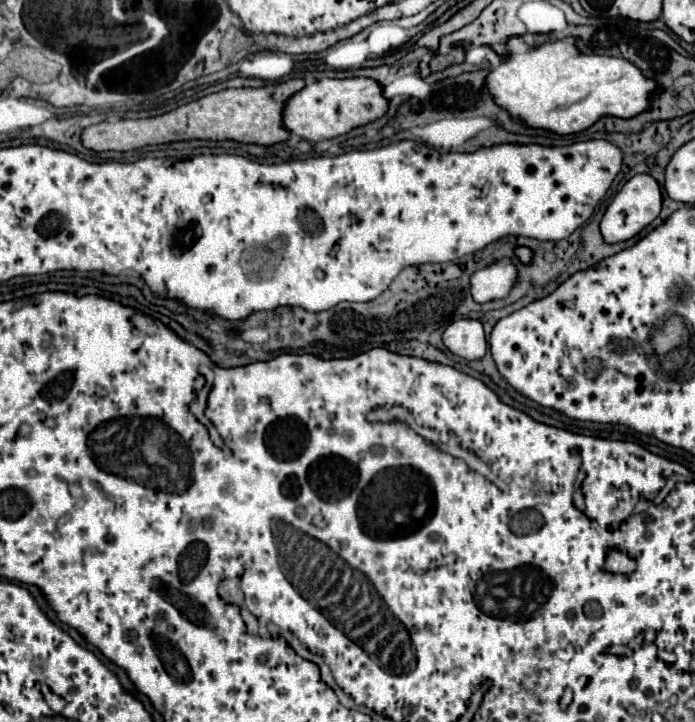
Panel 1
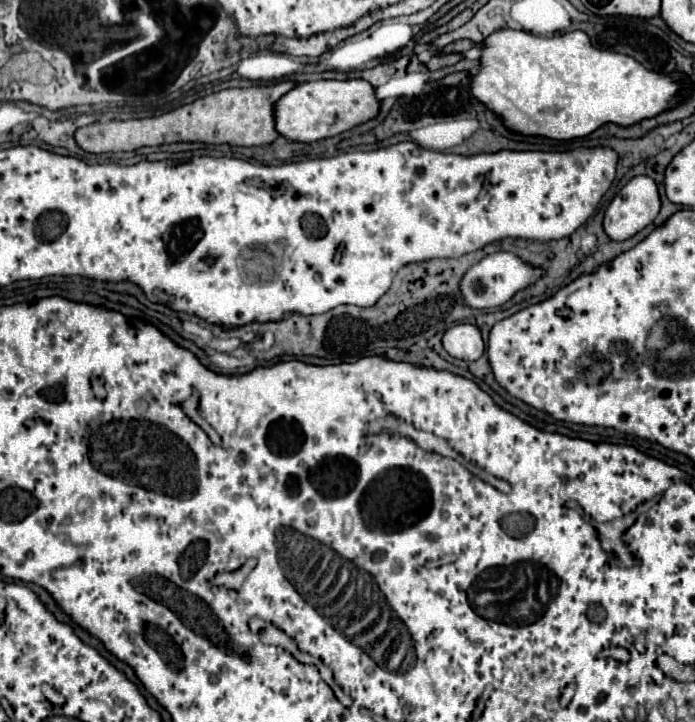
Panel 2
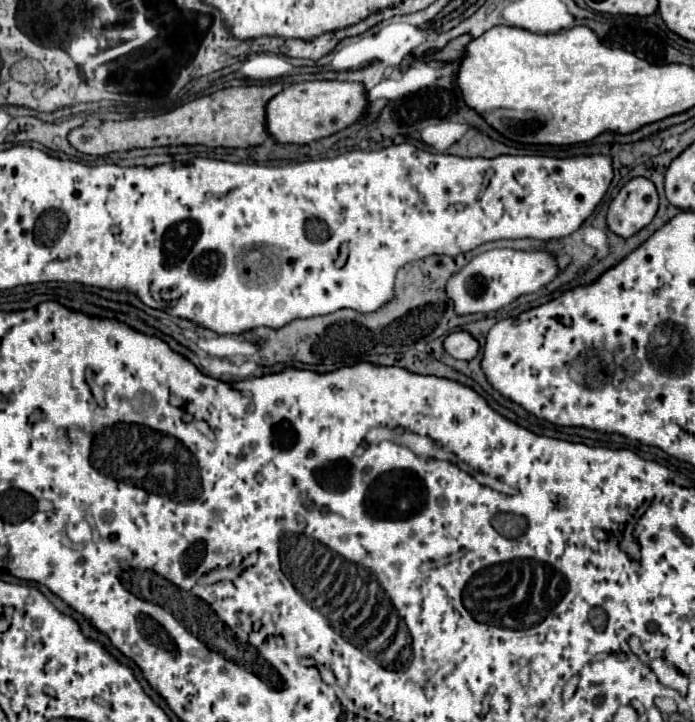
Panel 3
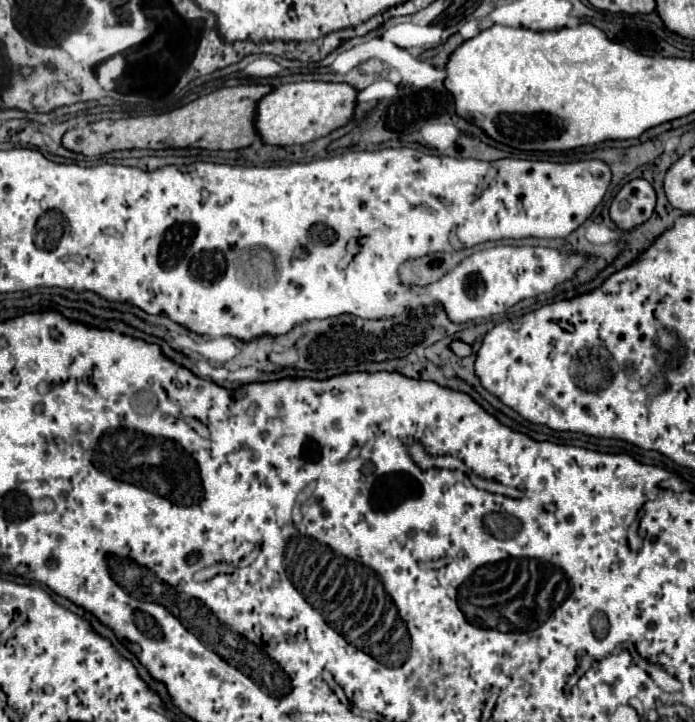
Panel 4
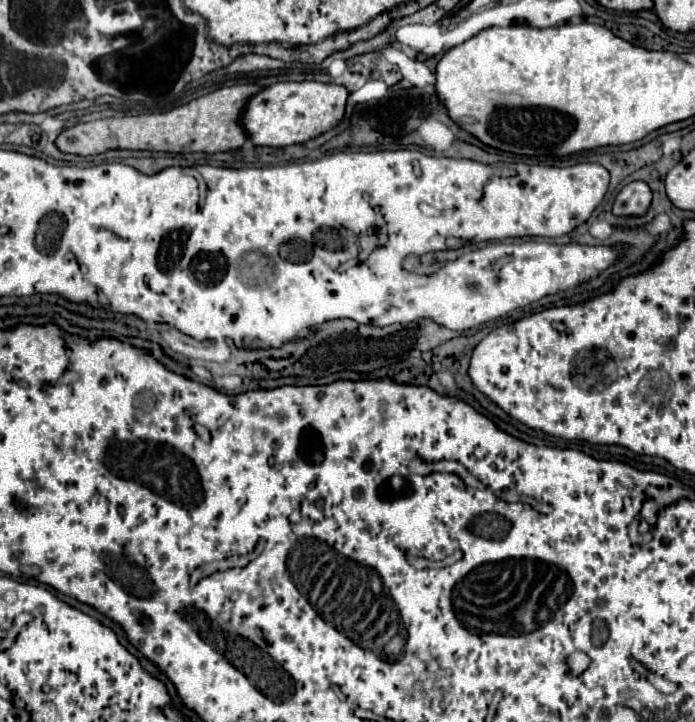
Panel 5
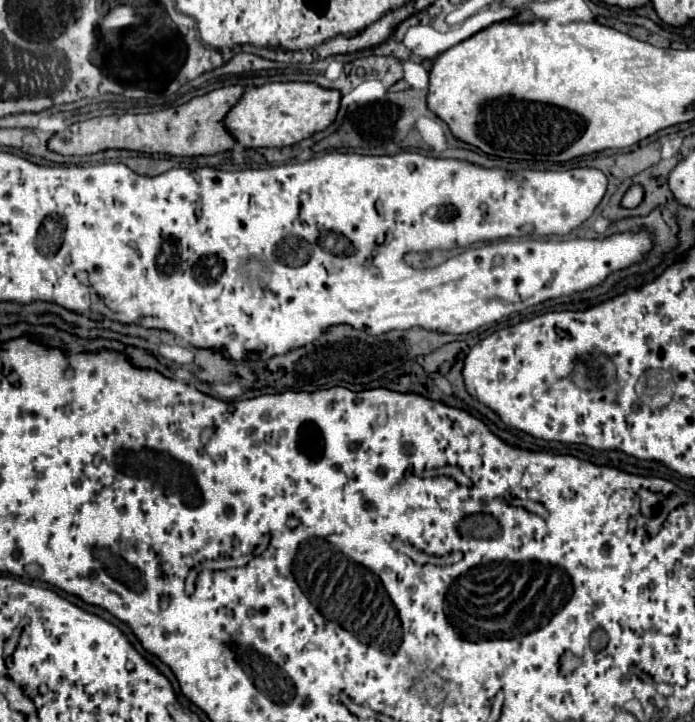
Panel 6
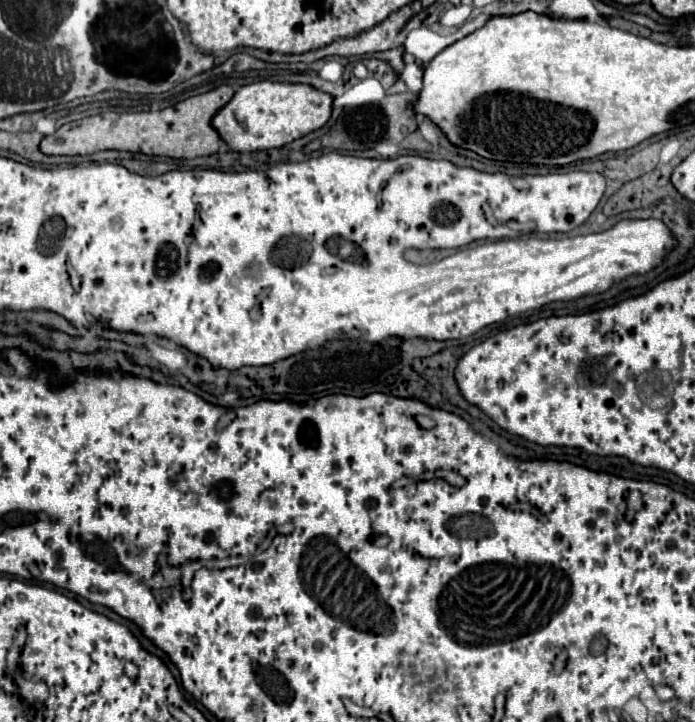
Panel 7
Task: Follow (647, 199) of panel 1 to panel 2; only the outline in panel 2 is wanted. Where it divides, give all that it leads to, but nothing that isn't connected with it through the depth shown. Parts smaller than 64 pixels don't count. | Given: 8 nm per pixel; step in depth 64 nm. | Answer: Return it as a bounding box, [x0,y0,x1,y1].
[604,176,660,240]

